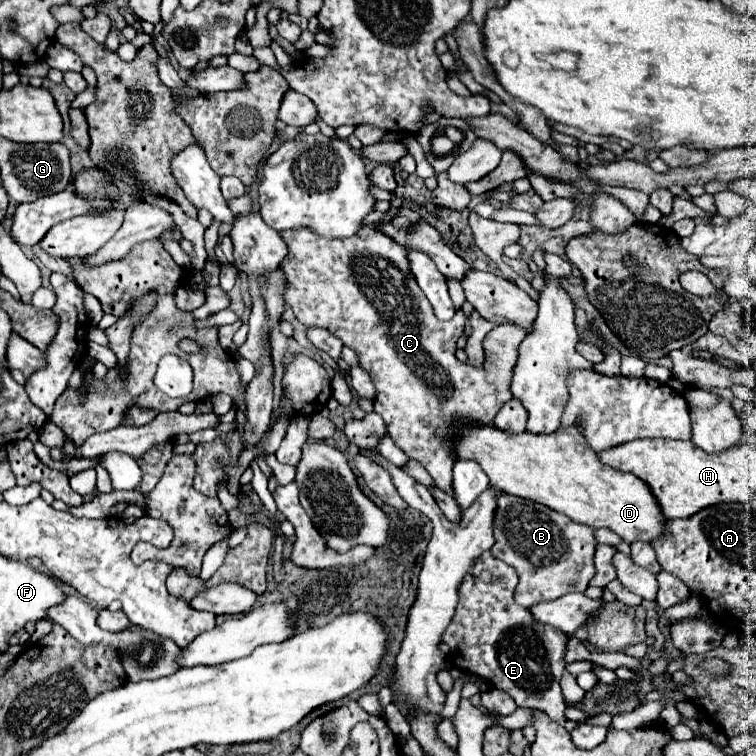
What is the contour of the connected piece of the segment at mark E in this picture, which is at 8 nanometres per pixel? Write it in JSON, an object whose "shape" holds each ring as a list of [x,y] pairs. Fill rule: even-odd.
{"shape":[[[490,551],[482,553],[466,573],[466,579],[462,579],[456,613],[442,635],[442,643],[450,647],[454,667],[478,675],[496,689],[506,691],[518,707],[546,711],[550,719],[560,723],[566,731],[572,731],[580,723],[564,719],[564,697],[560,689],[568,635],[538,623],[528,609],[516,605],[516,585],[518,575],[514,567],[494,559]]]}

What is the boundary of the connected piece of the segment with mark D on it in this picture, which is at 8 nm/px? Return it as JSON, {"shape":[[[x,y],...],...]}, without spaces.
{"shape":[[[470,425],[460,431],[460,439],[454,443],[454,453],[458,459],[480,463],[490,483],[508,495],[544,503],[592,529],[608,527],[628,543],[652,543],[666,533],[666,517],[662,515],[650,487],[632,473],[604,465],[598,455],[590,451],[586,439],[576,427],[556,429],[548,435],[508,435],[490,425]]]}

